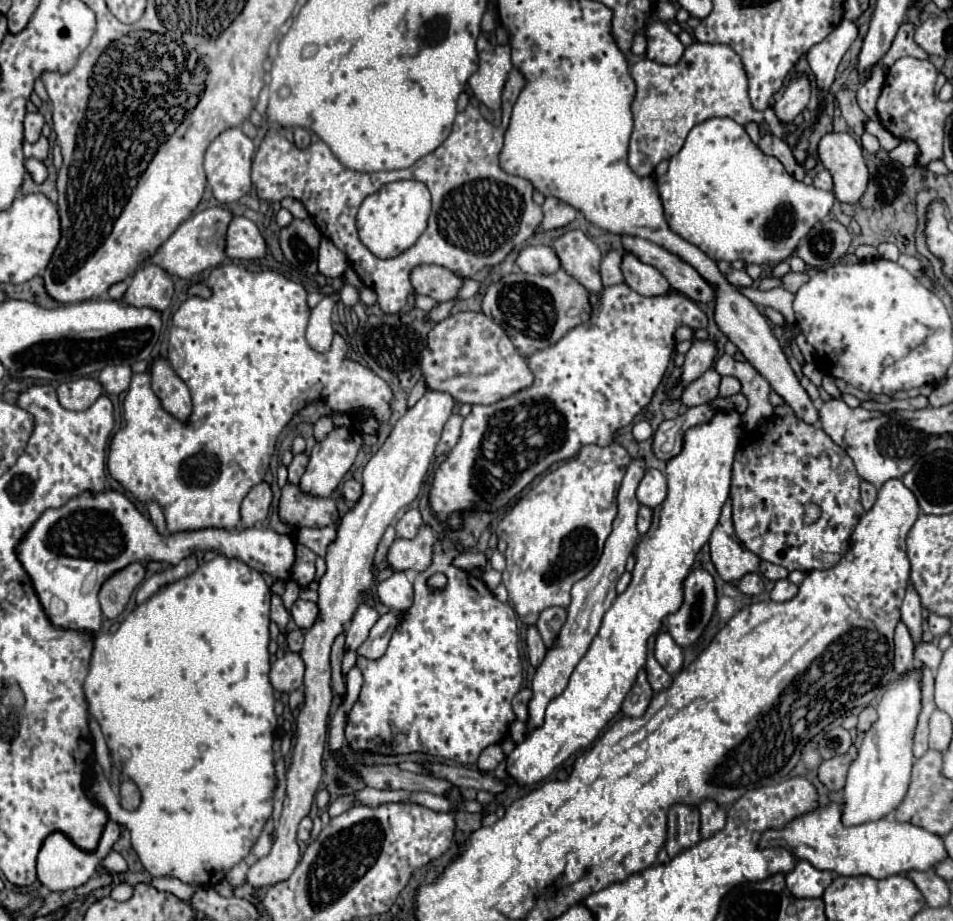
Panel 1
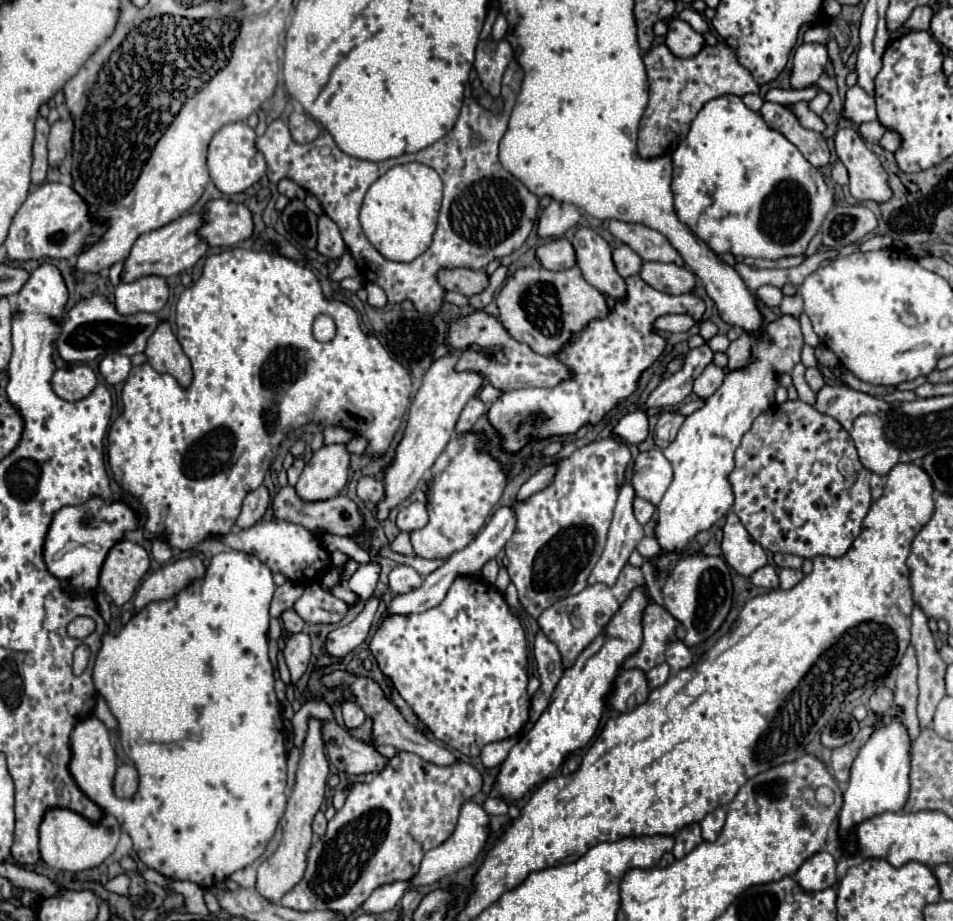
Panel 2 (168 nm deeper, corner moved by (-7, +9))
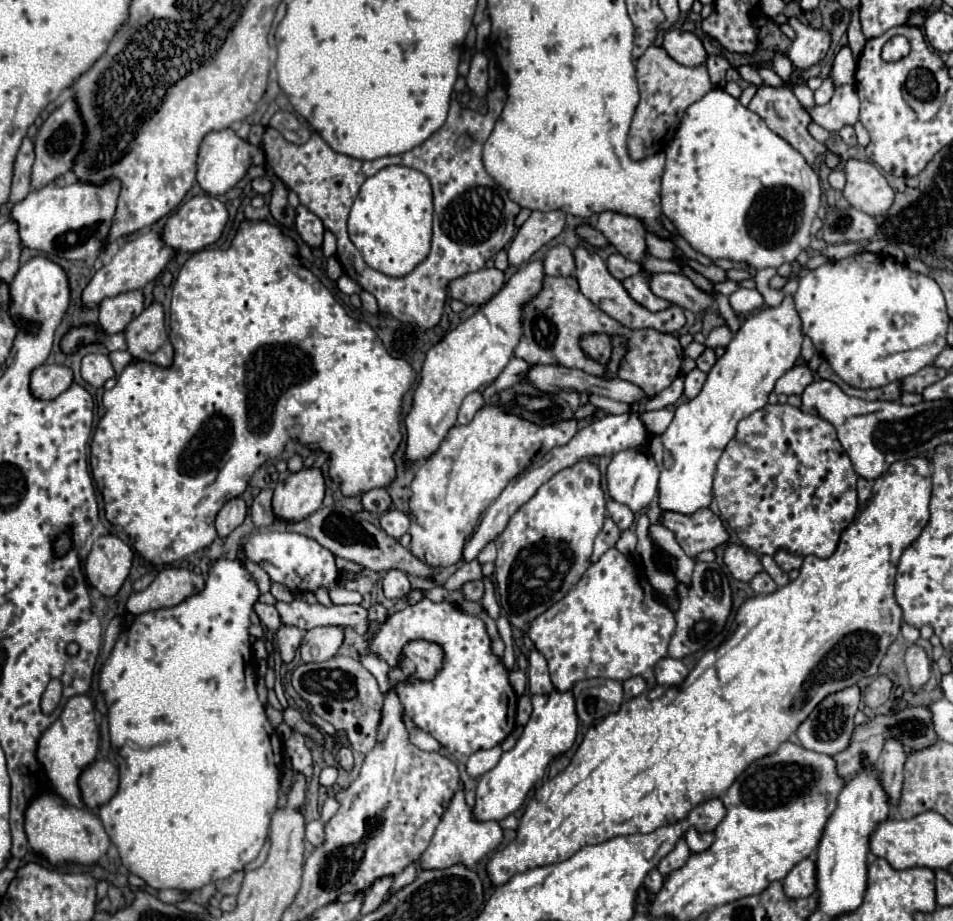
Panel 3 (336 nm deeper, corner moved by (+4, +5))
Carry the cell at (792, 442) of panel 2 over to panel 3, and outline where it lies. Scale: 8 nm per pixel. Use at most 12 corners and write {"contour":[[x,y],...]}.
{"contour":[[737,424],[713,496],[743,546],[829,558],[857,512],[835,428]]}

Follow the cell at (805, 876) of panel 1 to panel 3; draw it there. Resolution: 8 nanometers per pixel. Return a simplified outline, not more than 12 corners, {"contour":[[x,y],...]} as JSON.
{"contour":[[801,860],[783,880],[789,898],[815,888],[815,862]]}

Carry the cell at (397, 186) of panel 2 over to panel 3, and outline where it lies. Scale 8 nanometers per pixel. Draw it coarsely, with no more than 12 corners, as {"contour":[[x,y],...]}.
{"contour":[[367,178],[347,229],[363,260],[407,276],[431,248],[429,178]]}

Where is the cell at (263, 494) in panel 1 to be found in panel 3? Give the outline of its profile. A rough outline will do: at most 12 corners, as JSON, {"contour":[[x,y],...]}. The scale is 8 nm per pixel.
{"contour":[[243,498],[229,500],[217,514],[221,538],[231,534],[247,514]]}

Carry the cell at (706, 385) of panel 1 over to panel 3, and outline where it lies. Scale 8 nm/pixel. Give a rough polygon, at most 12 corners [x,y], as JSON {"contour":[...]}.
{"contour":[[699,368],[685,374],[685,396],[701,392],[707,374]]}

